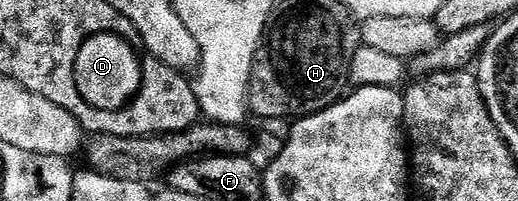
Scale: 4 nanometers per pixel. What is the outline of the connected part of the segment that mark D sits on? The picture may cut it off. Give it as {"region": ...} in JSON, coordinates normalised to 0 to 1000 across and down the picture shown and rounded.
{"region":[[[220,154],[170,174],[145,294],[145,423],[156,488],[164,488],[172,527],[212,557],[236,537],[259,483],[276,418],[278,348],[278,323],[268,318],[259,249],[222,174]]]}

